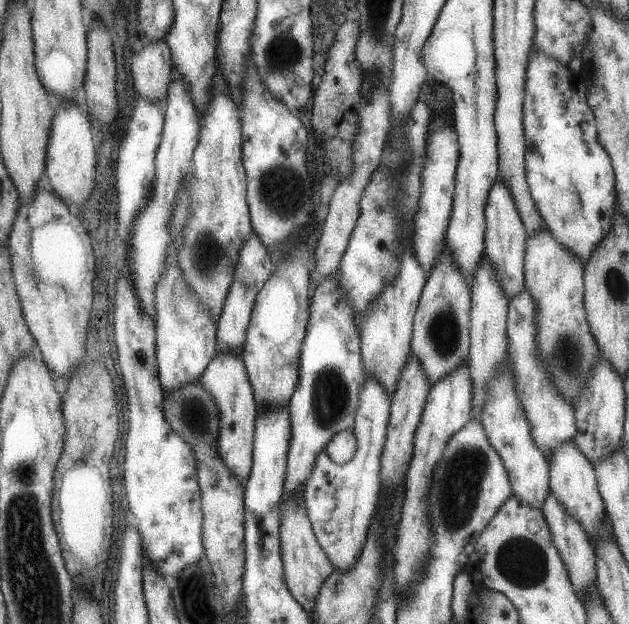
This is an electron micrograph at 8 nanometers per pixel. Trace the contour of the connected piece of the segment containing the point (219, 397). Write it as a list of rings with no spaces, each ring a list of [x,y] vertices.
[[[215,352],[200,377],[203,389],[211,394],[218,410],[218,434],[214,446],[223,465],[241,483],[245,483],[252,466],[252,441],[257,407],[252,387],[240,356]]]

